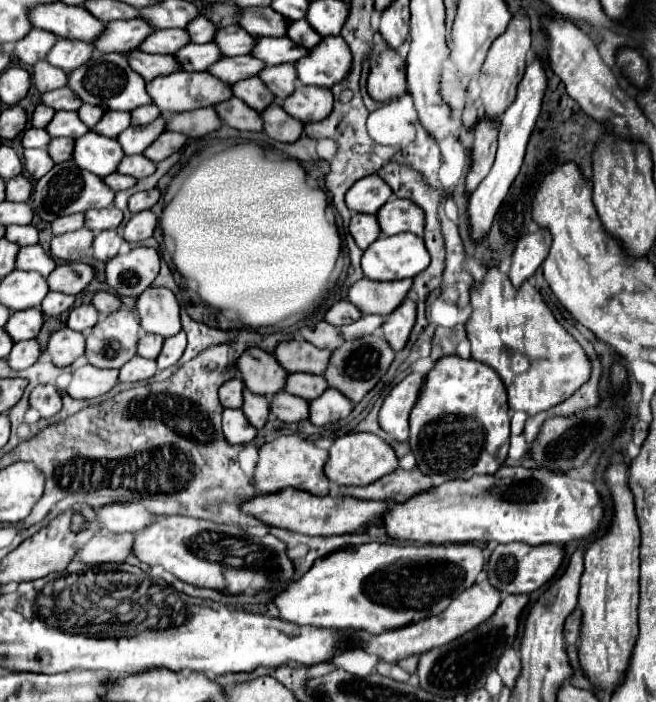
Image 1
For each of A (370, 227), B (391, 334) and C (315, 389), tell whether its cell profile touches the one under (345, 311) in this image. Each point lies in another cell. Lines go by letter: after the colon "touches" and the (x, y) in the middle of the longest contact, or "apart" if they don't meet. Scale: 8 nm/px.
A: apart
B: apart
C: apart

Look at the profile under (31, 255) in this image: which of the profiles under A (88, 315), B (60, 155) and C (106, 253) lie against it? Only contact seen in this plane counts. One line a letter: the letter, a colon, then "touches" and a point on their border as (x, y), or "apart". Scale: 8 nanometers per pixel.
A: apart
B: apart
C: apart

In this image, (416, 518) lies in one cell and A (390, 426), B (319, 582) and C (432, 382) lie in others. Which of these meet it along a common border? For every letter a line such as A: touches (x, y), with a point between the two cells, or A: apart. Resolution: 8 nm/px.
A: apart
B: touches (439, 543)
C: touches (471, 477)

